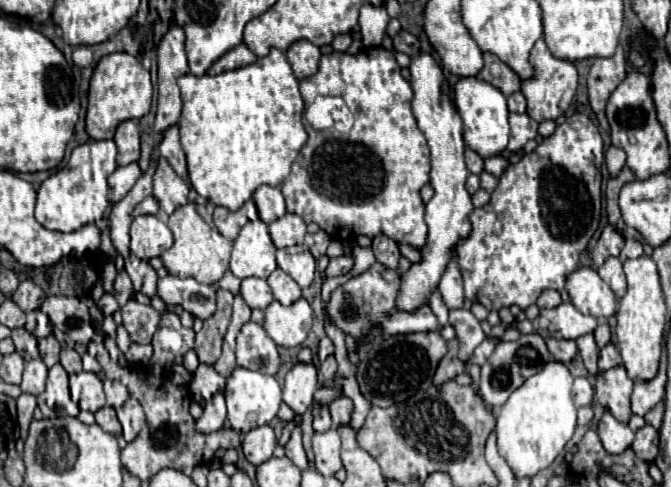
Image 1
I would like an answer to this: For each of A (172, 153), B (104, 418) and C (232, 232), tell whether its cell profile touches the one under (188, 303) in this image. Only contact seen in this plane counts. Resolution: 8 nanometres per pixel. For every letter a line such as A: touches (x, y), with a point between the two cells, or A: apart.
A: apart
B: apart
C: apart

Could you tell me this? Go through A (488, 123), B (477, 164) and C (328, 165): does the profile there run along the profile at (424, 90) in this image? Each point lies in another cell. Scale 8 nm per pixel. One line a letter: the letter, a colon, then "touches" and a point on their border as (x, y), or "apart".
A: touches (460, 117)
B: touches (465, 162)
C: touches (421, 132)

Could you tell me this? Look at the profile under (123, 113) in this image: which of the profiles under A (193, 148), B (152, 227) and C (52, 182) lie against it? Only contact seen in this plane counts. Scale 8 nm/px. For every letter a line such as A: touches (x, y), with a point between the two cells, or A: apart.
A: apart
B: apart
C: touches (100, 139)

